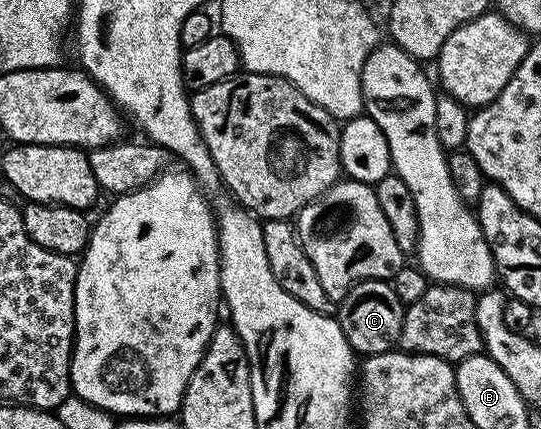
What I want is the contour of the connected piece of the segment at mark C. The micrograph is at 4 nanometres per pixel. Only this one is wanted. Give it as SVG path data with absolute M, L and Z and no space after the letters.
M366 279L364 283L356 283L349 289L344 299L338 300L337 318L341 333L345 333L345 341L349 341L352 351L356 356L366 357L396 350L402 333L402 321L404 317L405 304L398 299L392 284L386 279Z

